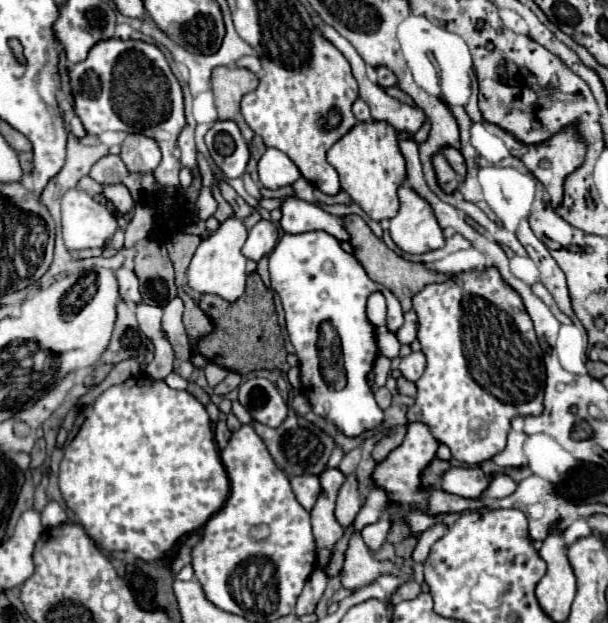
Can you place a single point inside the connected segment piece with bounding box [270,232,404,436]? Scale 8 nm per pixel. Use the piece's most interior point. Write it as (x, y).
(320, 284)

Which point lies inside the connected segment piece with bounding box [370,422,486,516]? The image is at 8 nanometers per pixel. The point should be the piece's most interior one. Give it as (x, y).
(400, 475)

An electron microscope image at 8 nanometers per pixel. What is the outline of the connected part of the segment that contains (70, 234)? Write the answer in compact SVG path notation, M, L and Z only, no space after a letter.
M72 188L62 198L62 234L70 250L106 246L118 228L116 216L90 194Z

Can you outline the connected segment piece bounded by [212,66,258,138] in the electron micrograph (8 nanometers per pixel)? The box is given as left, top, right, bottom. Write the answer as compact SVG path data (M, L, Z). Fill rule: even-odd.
M218 66L212 72L212 92L218 110L218 120L234 120L244 138L252 138L254 132L240 114L240 100L246 92L258 86L258 76L238 66Z

